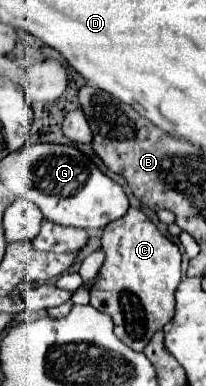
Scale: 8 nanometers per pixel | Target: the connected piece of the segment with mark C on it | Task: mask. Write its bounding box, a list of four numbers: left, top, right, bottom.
[91,208,181,352]

